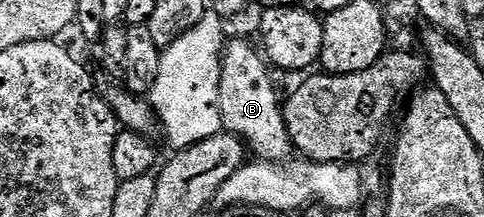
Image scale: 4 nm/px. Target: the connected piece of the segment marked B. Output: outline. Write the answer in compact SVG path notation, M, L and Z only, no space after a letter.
M246 40L225 41L218 86L218 109L222 127L229 135L237 136L245 142L255 157L282 162L292 152L290 135L282 117L280 96L278 100L278 92L270 81L271 69L263 53L255 45L254 48Z

